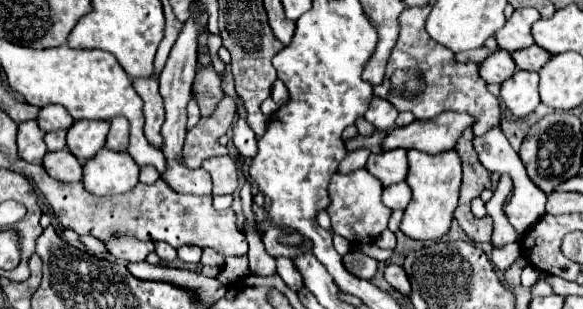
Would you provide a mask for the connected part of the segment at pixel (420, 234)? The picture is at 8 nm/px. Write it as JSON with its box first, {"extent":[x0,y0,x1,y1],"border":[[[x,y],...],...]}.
{"extent":[401,150,461,240],"border":[[[407,150],[409,172],[405,182],[409,184],[413,196],[405,208],[401,220],[401,232],[413,240],[439,240],[443,238],[453,222],[453,212],[457,208],[459,186],[461,186],[461,160],[455,150],[443,154],[423,154],[419,150]]]}

